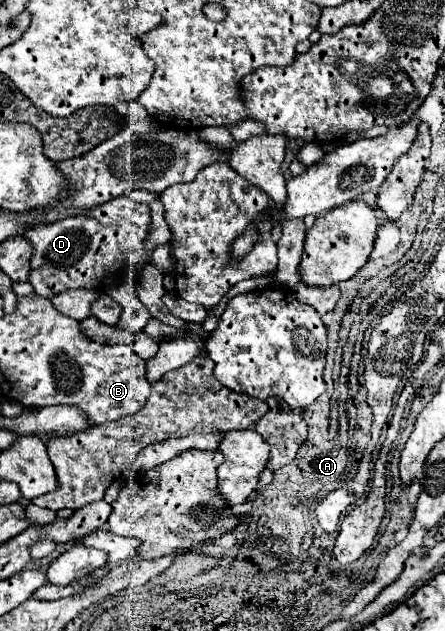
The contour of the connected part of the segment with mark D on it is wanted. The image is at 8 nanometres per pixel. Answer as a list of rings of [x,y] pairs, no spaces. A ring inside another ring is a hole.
[[[127,195],[115,197],[97,209],[91,209],[77,217],[67,217],[47,225],[33,225],[33,229],[25,231],[25,239],[33,247],[31,257],[31,273],[29,283],[33,285],[35,293],[41,297],[55,297],[69,289],[93,289],[103,291],[111,285],[121,285],[139,279],[143,267],[151,261],[151,253],[145,251],[145,235],[149,231],[149,207],[145,203],[137,203]]]

